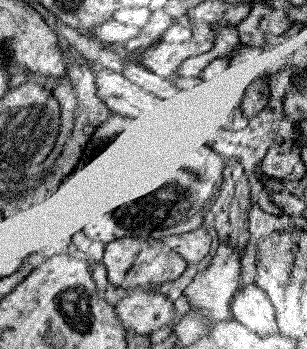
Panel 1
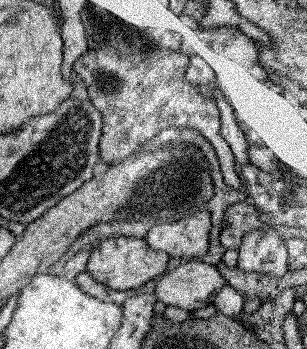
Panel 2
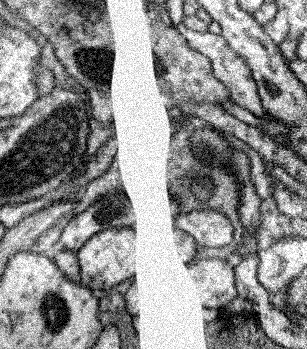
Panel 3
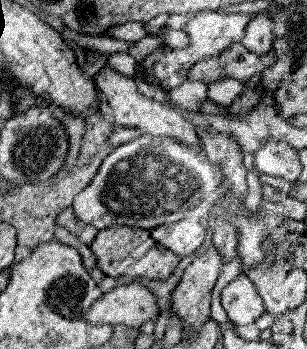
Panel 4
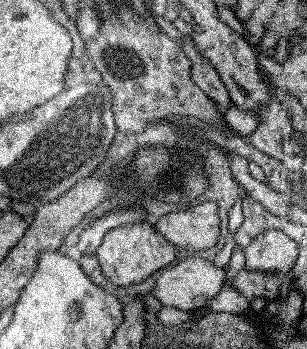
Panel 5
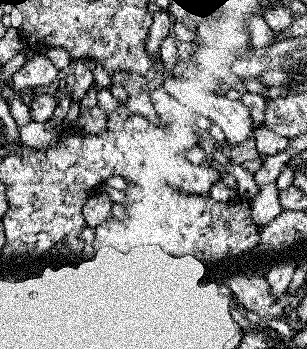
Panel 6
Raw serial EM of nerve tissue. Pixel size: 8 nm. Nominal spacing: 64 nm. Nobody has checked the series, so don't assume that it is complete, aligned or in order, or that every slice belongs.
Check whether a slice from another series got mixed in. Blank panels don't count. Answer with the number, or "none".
6

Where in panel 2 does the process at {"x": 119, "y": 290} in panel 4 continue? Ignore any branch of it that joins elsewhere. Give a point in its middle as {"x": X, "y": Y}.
{"x": 196, "y": 283}

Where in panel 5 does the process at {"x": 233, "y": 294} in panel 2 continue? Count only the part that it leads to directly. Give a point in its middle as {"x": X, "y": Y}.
{"x": 230, "y": 299}

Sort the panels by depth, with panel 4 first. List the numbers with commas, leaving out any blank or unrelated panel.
4, 1, 3, 5, 2

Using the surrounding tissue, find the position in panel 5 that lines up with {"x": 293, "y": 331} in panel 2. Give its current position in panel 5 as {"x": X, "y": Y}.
{"x": 305, "y": 317}

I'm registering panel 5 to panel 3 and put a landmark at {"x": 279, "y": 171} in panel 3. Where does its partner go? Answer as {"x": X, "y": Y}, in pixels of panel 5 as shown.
{"x": 256, "y": 175}

